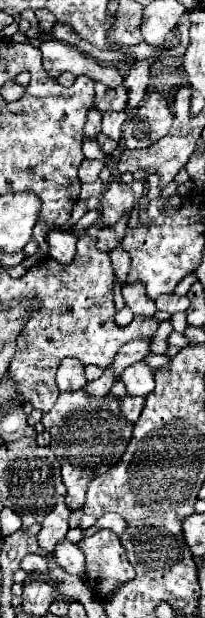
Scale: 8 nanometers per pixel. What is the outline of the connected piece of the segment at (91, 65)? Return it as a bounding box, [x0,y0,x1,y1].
[40,40,124,88]

